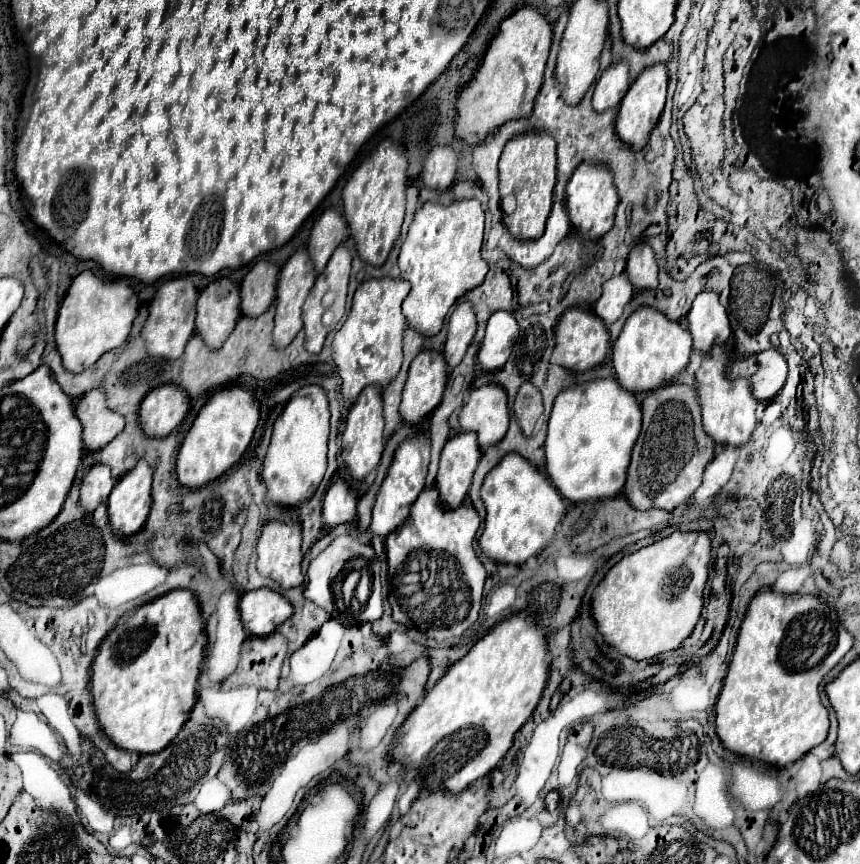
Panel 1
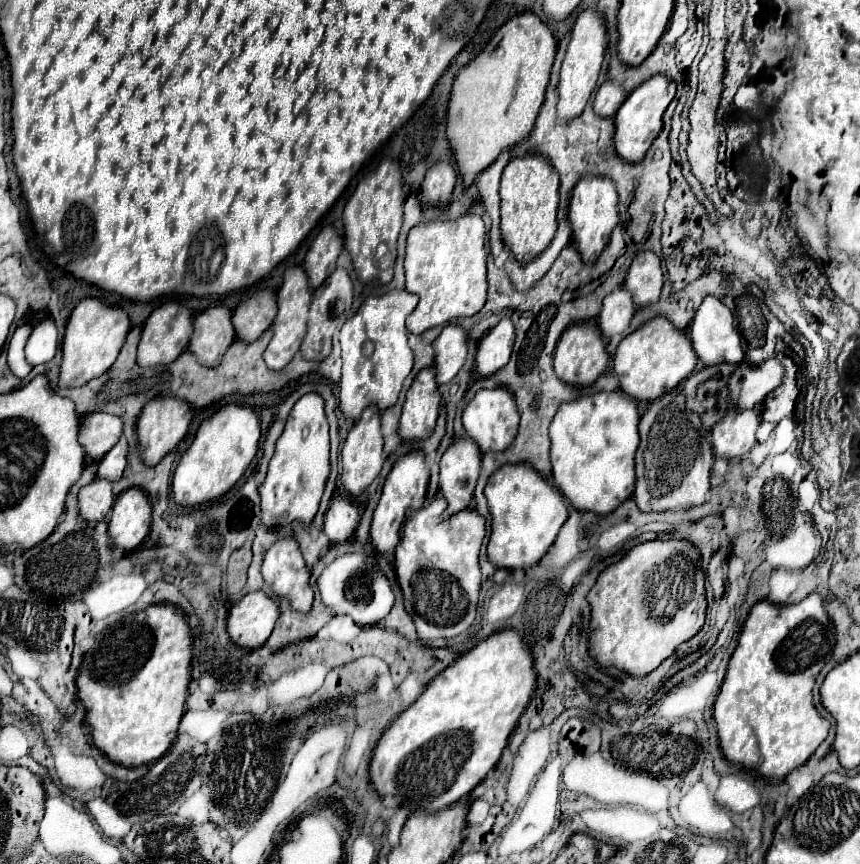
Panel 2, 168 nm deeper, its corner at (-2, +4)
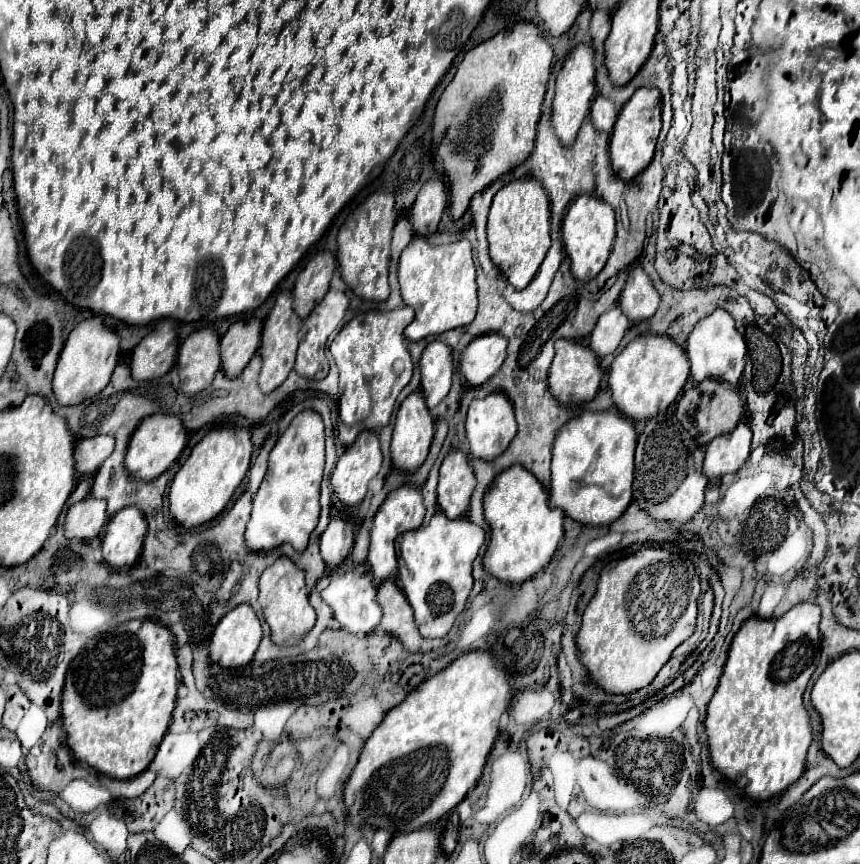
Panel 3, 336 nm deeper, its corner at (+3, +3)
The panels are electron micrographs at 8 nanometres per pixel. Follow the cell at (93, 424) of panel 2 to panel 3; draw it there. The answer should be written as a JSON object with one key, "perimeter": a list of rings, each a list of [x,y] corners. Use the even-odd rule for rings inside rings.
{"perimeter":[[[98,435],[92,439],[84,439],[76,445],[76,471],[80,475],[92,475],[104,463],[106,457],[114,451],[114,437],[112,435]]]}

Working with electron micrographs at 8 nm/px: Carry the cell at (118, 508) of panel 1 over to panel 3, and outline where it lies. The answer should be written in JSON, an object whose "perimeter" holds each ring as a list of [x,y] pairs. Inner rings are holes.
{"perimeter":[[[138,507],[118,511],[118,515],[114,515],[106,525],[102,537],[102,559],[118,571],[134,567],[142,553],[146,531],[148,523]]]}

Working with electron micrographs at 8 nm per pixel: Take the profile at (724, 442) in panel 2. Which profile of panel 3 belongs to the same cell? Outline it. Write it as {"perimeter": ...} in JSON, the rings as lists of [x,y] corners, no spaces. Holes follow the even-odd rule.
{"perimeter":[[[740,423],[734,431],[716,437],[706,445],[704,475],[708,479],[720,479],[728,473],[736,473],[750,455],[752,429],[748,423]]]}

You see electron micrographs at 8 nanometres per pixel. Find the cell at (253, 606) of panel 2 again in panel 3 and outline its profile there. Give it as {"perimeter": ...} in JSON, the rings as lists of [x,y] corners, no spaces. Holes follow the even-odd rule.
{"perimeter":[[[240,605],[224,615],[210,639],[210,659],[222,669],[244,667],[252,661],[262,637],[262,625],[252,607]]]}

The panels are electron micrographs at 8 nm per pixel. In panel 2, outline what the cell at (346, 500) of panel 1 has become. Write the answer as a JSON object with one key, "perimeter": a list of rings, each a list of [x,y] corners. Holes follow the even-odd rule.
{"perimeter":[[[335,494],[325,514],[325,534],[331,540],[331,544],[343,542],[349,536],[353,536],[357,524],[359,524],[357,506],[349,498]]]}

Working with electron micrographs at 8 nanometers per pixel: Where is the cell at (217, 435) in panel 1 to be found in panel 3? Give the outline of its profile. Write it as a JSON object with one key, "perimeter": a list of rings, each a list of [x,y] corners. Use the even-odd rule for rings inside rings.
{"perimeter":[[[248,429],[208,431],[204,439],[192,449],[190,457],[180,467],[170,485],[168,493],[170,515],[186,529],[194,529],[198,525],[212,521],[216,515],[224,511],[236,487],[246,477],[246,471],[250,469],[250,457],[252,457],[252,443]]]}

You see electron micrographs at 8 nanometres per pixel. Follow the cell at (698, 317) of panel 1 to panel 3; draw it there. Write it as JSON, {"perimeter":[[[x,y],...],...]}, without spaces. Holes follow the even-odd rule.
{"perimeter":[[[716,309],[712,315],[704,317],[694,327],[694,331],[690,333],[688,343],[686,343],[686,355],[690,359],[692,379],[696,383],[700,383],[704,379],[718,379],[718,381],[730,383],[730,387],[736,387],[740,383],[740,375],[746,367],[746,343],[744,343],[742,335],[738,333],[734,319],[724,309]]]}

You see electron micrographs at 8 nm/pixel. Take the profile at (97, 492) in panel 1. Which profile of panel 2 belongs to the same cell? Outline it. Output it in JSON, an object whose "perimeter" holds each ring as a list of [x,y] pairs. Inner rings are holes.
{"perimeter":[[[95,478],[79,492],[79,514],[87,522],[99,522],[107,516],[113,502],[115,494],[111,490],[111,480]]]}

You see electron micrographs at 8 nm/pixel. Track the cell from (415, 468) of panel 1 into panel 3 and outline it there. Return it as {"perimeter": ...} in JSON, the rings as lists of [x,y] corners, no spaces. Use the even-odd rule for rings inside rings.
{"perimeter":[[[406,485],[406,487],[398,487],[396,491],[392,491],[388,495],[388,499],[382,503],[380,511],[374,517],[374,525],[372,525],[372,533],[370,533],[370,553],[368,553],[368,563],[370,563],[370,571],[374,575],[376,583],[384,583],[390,577],[396,577],[398,573],[398,561],[396,561],[396,537],[404,531],[414,531],[418,527],[422,527],[426,509],[424,509],[424,501],[422,501],[422,493],[418,487],[414,485]]]}

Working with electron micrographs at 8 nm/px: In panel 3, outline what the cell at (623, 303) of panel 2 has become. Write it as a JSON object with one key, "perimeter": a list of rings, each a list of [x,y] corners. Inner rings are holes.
{"perimeter":[[[618,305],[610,307],[596,323],[592,335],[590,335],[590,349],[602,359],[608,353],[614,353],[624,337],[624,333],[628,331],[630,321],[626,319],[626,315],[622,313],[622,309]]]}

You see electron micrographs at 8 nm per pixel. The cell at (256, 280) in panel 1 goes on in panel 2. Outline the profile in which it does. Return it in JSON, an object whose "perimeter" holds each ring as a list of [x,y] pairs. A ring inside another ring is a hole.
{"perimeter":[[[269,288],[257,290],[253,296],[245,298],[233,312],[233,324],[237,338],[253,342],[263,330],[273,324],[277,314],[275,292]]]}

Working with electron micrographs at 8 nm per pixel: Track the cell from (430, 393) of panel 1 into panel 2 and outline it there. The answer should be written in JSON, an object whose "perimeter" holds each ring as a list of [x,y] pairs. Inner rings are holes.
{"perimeter":[[[433,366],[423,368],[415,376],[405,396],[401,424],[399,424],[399,434],[403,434],[403,440],[429,438],[435,428],[439,404],[441,404],[441,394],[435,380],[435,368]]]}

